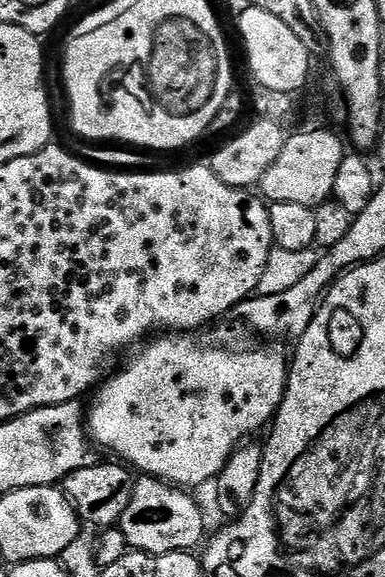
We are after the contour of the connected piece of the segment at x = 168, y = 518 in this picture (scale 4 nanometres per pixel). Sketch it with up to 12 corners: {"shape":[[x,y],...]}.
{"shape":[[142,476],[120,523],[139,554],[185,554],[202,510],[185,489]]}

